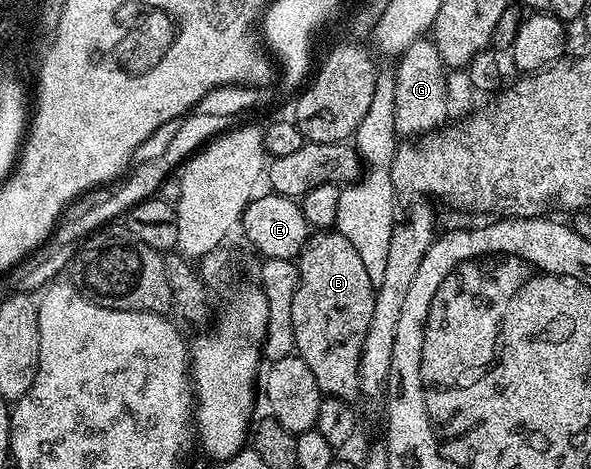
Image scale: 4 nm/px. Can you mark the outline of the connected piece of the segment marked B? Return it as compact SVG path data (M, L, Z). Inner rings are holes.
M319 229L308 234L307 244L301 249L297 260L299 284L293 293L293 337L295 338L294 354L309 365L322 394L328 399L346 399L355 401L360 398L359 362L365 345L365 333L369 333L369 321L373 321L375 304L375 286L369 281L369 272L361 261L357 249L349 237L334 229Z

